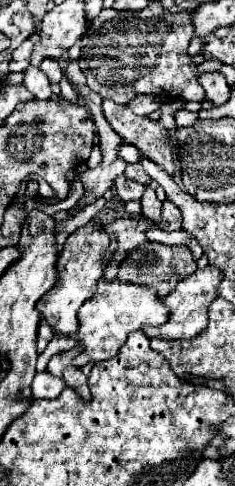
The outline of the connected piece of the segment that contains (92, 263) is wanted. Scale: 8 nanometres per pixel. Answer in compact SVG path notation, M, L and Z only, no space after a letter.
M94 218L88 224L80 226L74 234L68 236L64 250L60 252L60 286L54 286L50 292L46 292L38 302L36 308L42 312L42 316L48 320L52 330L62 336L74 334L78 330L78 308L86 298L90 298L96 292L96 284L100 276L104 274L102 268L102 254L106 252L110 244L110 236L104 232L104 224Z

